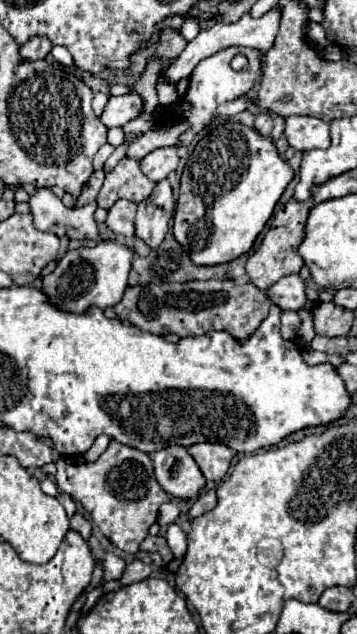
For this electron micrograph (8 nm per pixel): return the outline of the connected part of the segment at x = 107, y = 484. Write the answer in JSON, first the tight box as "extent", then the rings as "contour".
{"extent":[55,441,171,553],"contour":[[[113,441],[109,449],[91,465],[73,465],[57,459],[55,481],[63,493],[69,493],[73,501],[83,505],[83,509],[99,525],[101,533],[125,553],[139,551],[139,543],[147,537],[149,527],[157,521],[161,503],[171,501],[171,497],[161,489],[153,475],[151,457],[135,447],[127,447],[117,441]]]}

